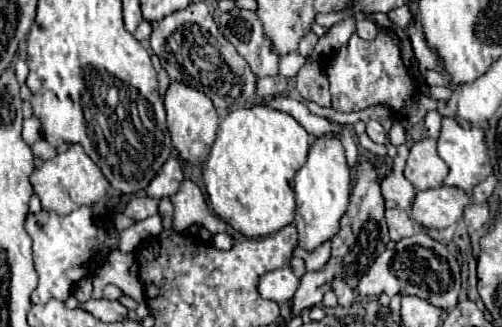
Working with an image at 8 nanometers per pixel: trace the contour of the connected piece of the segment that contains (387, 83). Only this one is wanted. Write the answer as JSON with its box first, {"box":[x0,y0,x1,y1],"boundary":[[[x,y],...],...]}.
{"box":[326,31,414,113],"boundary":[[[380,31],[374,41],[364,41],[356,33],[346,45],[342,45],[332,59],[326,61],[326,75],[330,81],[332,107],[336,111],[362,111],[370,105],[388,105],[398,113],[406,101],[414,95],[412,75],[406,71],[398,45],[386,31]]]}

